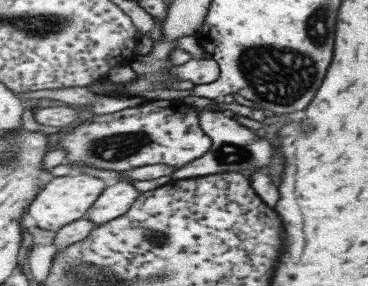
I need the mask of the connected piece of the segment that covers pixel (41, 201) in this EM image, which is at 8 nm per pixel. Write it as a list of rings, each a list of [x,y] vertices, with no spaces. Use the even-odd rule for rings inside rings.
[[[91,175],[55,177],[45,187],[39,189],[37,197],[27,207],[27,215],[35,221],[35,227],[57,233],[61,227],[65,227],[77,219],[83,219],[85,211],[89,211],[89,207],[95,203],[95,199],[101,195],[103,189],[107,189],[107,187],[105,187],[105,181],[101,181],[99,177],[91,177]]]

